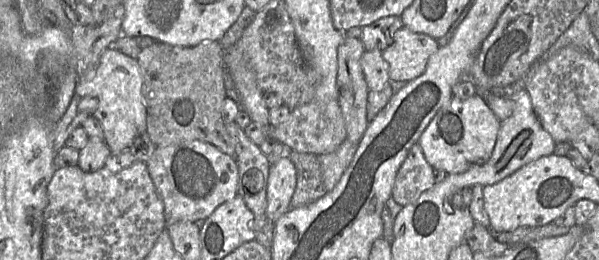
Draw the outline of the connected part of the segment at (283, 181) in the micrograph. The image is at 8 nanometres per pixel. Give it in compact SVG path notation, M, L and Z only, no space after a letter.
M286 154L270 165L266 199L267 215L273 223L291 209L296 183L296 168Z

